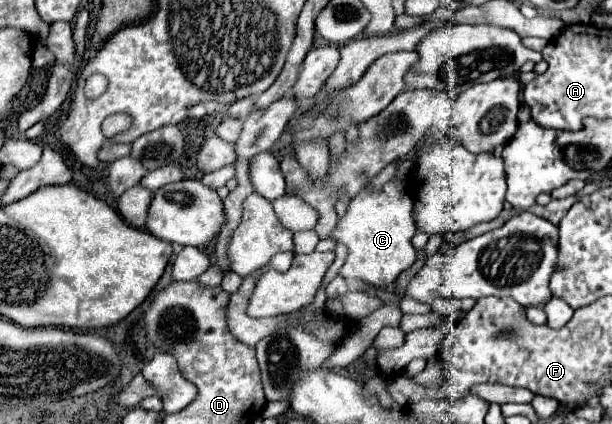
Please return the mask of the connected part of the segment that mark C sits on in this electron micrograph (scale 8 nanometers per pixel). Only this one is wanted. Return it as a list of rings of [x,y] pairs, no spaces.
[[[397,178],[383,184],[381,190],[361,190],[351,202],[337,228],[331,232],[335,242],[347,246],[347,258],[341,268],[343,278],[359,278],[373,286],[389,286],[405,268],[417,260],[417,252],[411,244],[415,234],[413,198],[405,194],[405,184]]]

